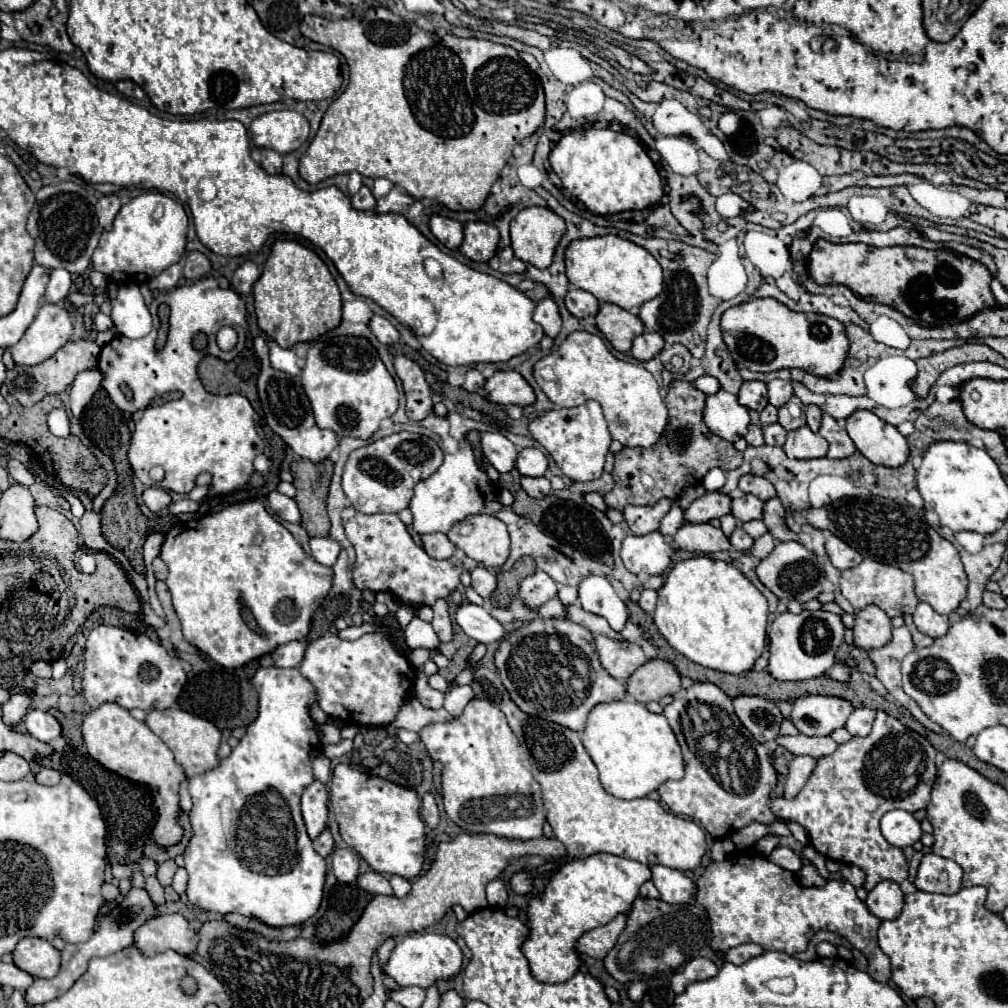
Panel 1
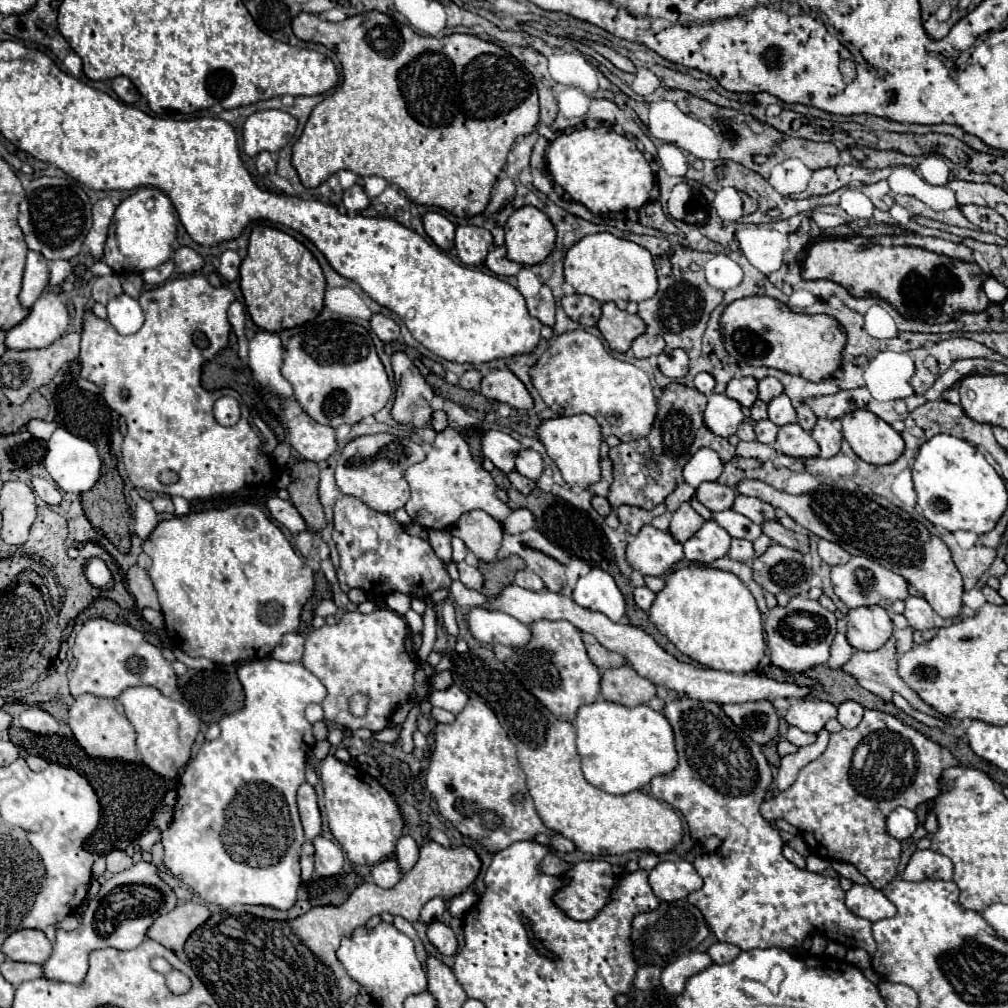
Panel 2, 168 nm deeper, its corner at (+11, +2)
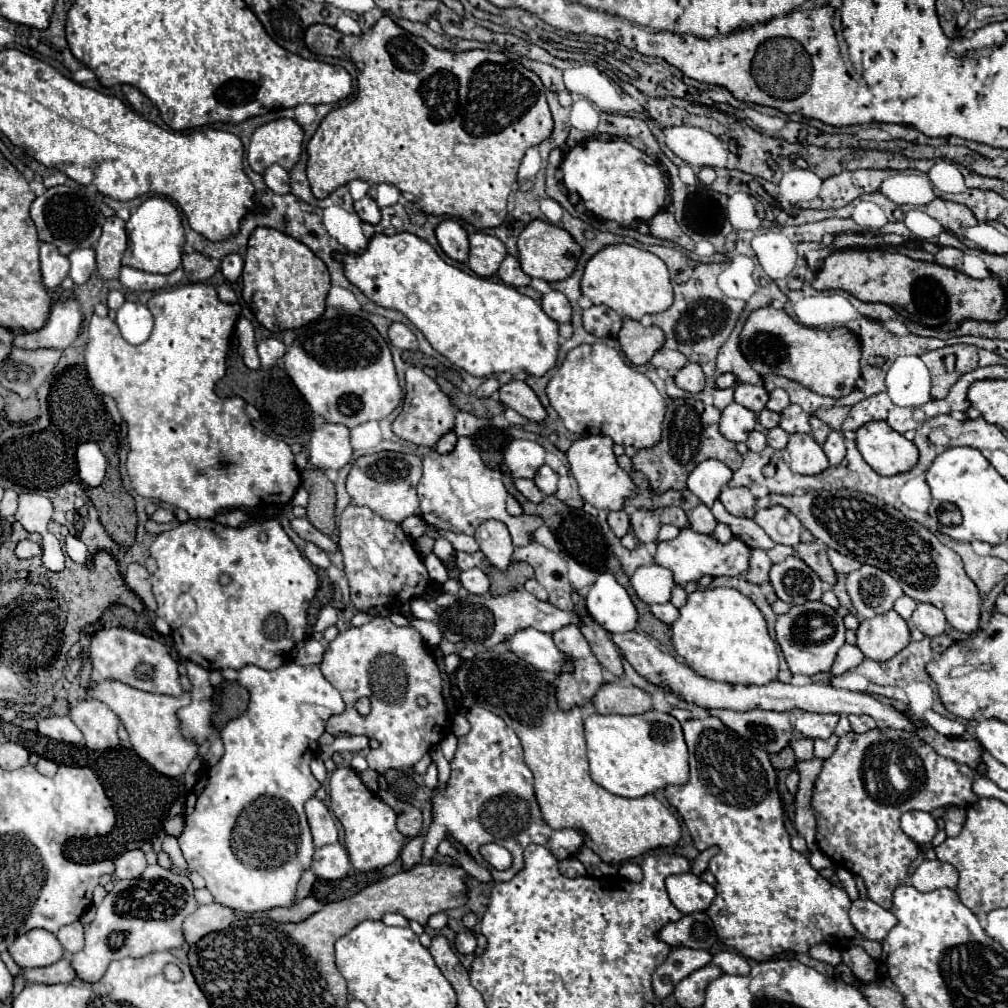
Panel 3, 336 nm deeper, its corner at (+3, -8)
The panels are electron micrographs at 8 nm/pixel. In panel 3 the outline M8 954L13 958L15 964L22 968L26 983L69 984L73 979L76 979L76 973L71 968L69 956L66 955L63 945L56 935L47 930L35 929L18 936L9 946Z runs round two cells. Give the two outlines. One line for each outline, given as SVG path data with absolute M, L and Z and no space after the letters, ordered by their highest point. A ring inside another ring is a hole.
M43 929L18 936L9 946L8 954L22 970L51 966L67 956L56 935Z
M66 956L51 966L23 970L23 978L26 983L33 984L69 984L76 979L76 973L71 968L69 956Z

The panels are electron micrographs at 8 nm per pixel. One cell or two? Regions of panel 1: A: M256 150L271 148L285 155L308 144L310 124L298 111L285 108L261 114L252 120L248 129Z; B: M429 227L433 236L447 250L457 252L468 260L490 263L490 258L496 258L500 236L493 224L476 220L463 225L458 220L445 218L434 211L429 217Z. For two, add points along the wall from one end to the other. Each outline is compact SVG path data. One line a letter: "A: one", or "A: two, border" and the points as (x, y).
A: one
B: two, border (463, 225), (463, 240), (458, 246), (457, 252)

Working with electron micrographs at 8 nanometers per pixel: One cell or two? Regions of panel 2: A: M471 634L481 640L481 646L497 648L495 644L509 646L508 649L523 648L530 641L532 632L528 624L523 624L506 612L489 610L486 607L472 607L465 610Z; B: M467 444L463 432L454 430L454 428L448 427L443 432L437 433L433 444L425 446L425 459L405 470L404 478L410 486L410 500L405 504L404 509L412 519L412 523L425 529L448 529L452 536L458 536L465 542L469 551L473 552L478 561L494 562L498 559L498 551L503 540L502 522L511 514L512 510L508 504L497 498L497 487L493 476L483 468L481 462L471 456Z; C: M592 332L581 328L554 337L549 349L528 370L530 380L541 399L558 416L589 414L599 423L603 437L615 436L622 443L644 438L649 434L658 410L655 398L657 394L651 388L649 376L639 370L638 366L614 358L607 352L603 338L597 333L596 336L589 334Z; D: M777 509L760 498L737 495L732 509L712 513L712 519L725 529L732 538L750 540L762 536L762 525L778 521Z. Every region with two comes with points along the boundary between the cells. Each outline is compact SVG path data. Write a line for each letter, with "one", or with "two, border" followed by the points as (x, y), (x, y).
A: one
B: two, border (501, 523), (482, 509), (472, 509), (463, 513), (448, 529)
C: one
D: two, border (732, 509), (747, 517), (761, 525)

